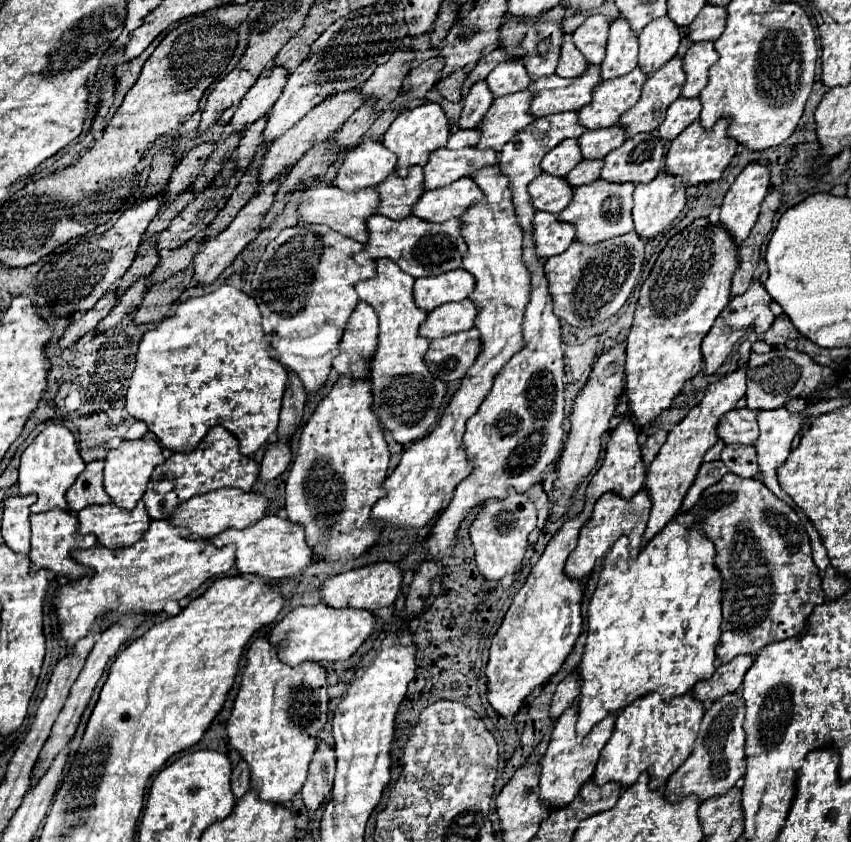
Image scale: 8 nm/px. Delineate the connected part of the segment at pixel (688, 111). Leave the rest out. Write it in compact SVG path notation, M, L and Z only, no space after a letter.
M677 98L669 110L665 122L659 126L663 140L675 140L689 124L693 124L701 114L699 98Z

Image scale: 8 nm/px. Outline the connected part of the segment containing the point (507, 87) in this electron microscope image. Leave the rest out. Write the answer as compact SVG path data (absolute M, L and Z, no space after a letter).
M507 60L497 64L497 68L487 76L489 90L493 96L507 96L513 92L521 92L529 86L531 78L525 70L525 64L521 60Z

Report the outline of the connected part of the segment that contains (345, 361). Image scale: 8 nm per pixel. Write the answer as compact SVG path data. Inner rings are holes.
M359 302L353 310L345 334L341 338L341 352L333 360L333 368L339 374L365 376L369 362L377 348L379 320L373 308L365 302Z

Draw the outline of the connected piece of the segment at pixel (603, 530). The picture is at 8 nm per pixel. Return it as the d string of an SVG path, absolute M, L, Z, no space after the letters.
M641 490L639 494L635 494L631 500L623 500L623 498L617 498L613 494L603 494L597 504L595 504L595 510L593 510L593 516L591 520L581 528L581 534L579 534L579 544L577 548L569 554L567 558L567 564L565 564L565 574L573 580L583 580L587 578L593 568L595 568L595 562L599 558L605 558L609 554L609 550L613 548L613 544L621 538L621 536L627 536L629 538L629 550L631 550L631 556L637 556L641 552L641 536L645 532L645 526L647 526L647 518L649 518L649 512L651 512L651 500L647 496L645 490Z

